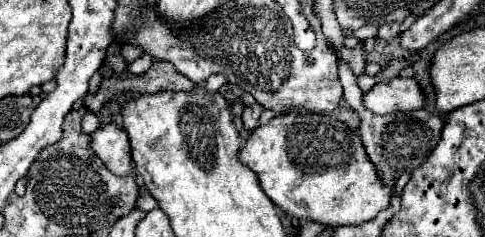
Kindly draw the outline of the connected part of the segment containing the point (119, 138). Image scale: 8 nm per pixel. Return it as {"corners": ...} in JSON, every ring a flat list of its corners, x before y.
{"corners":[[103,125,91,135,91,149,105,163,105,167,121,177,133,171,131,145,127,133,117,125]]}

